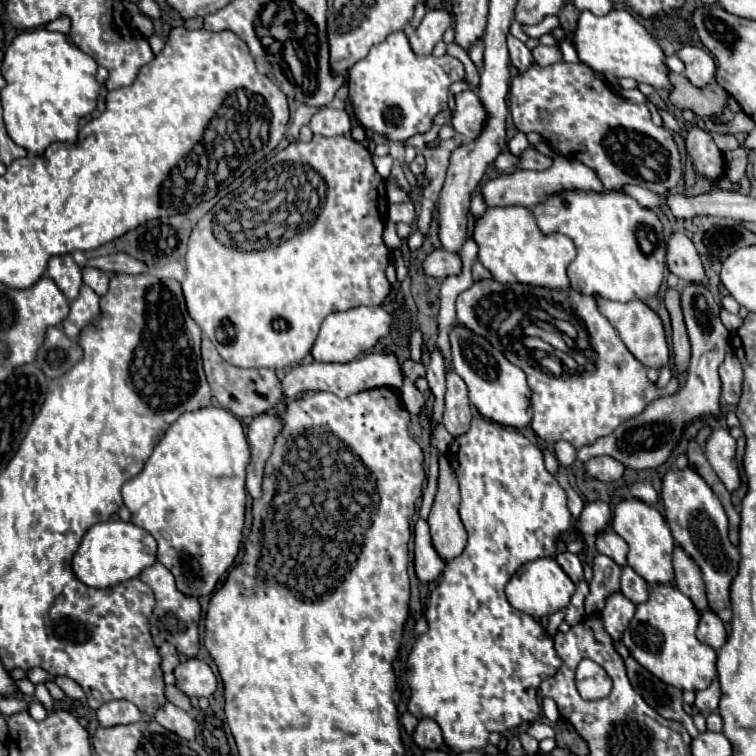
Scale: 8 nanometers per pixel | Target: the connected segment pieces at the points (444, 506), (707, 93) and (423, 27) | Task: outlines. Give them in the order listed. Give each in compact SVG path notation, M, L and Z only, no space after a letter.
M447 454L439 456L439 478L437 478L437 494L429 514L429 528L433 546L441 558L447 562L459 556L467 542L467 532L459 518L459 482L457 474L447 458Z
M671 72L669 74L673 90L669 94L669 100L679 110L691 110L697 116L709 116L717 118L727 108L727 92L717 86L715 82L705 88L695 88L685 76Z
M429 10L419 28L409 36L411 46L417 54L431 54L433 46L443 38L443 32L451 26L453 16L447 10Z

